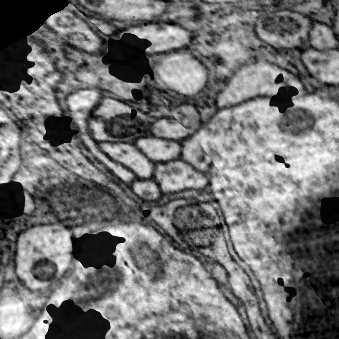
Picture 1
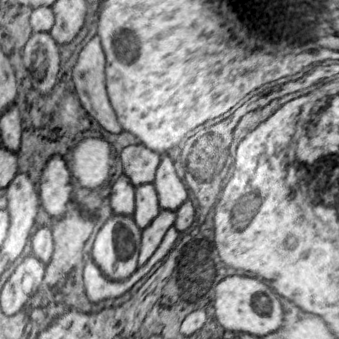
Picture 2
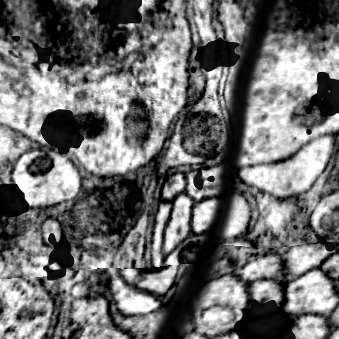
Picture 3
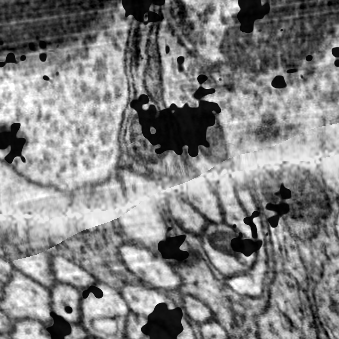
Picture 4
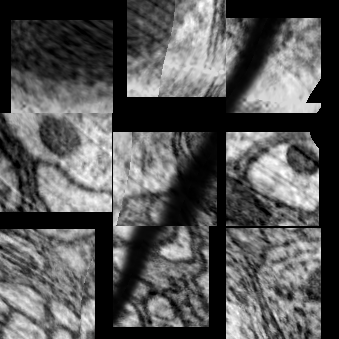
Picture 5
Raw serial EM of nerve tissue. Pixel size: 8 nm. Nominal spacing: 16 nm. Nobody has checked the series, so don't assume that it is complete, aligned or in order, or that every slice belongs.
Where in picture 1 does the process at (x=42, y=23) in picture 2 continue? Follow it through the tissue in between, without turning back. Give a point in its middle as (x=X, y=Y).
(x=322, y=38)

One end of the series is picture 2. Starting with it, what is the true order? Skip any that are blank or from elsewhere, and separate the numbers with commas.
2, 4, 5, 3, 1

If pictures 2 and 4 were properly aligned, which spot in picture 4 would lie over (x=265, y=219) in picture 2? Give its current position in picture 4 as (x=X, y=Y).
(x=234, y=128)

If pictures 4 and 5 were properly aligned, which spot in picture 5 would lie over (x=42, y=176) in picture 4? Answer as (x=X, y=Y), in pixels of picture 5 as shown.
(x=96, y=181)

